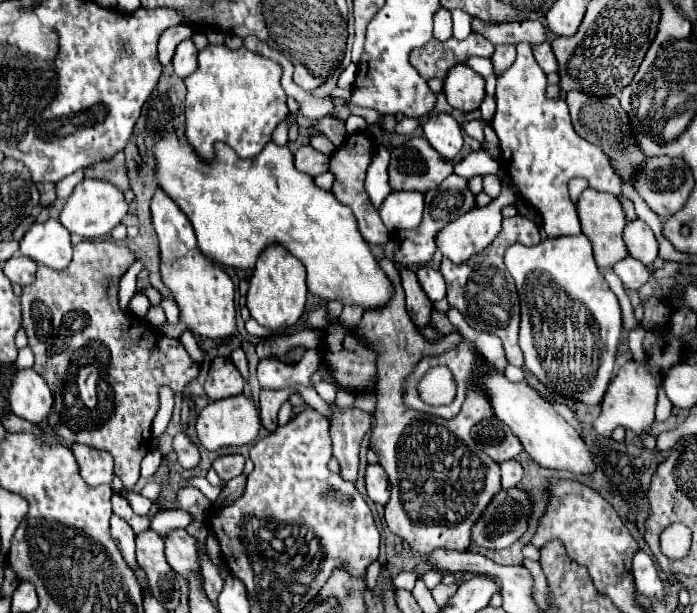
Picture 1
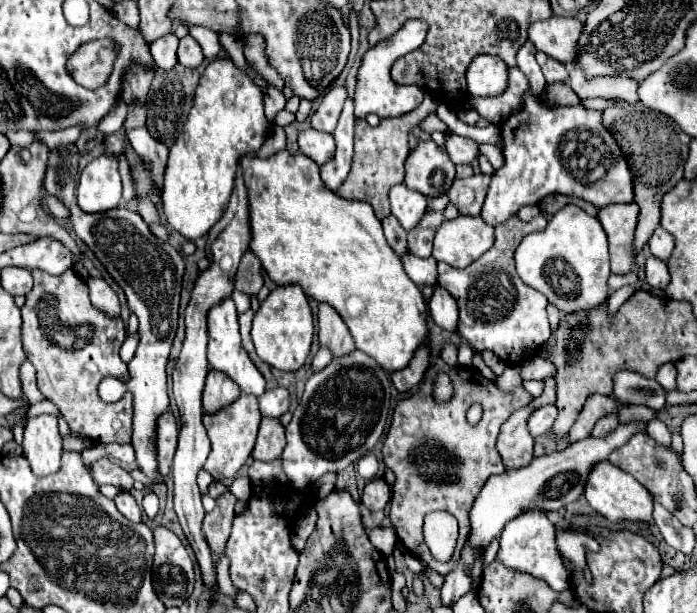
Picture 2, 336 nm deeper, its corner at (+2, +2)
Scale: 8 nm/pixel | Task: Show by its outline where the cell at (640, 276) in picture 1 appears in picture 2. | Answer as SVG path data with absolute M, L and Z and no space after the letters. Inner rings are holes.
M649 256L645 262L645 278L647 284L653 288L665 288L669 284L669 270L667 264L657 260L655 256Z

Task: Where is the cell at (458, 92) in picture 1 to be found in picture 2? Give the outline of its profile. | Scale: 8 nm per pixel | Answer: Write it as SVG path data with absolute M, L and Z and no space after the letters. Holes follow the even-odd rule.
M479 54L467 68L469 96L497 96L507 88L507 64L499 56Z

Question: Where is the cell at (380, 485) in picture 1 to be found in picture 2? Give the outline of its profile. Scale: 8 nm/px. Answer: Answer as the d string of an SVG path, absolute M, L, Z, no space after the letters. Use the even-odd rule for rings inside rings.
M375 478L371 480L361 496L363 506L367 506L369 510L383 510L387 506L387 502L391 500L391 486L383 480L383 478Z

